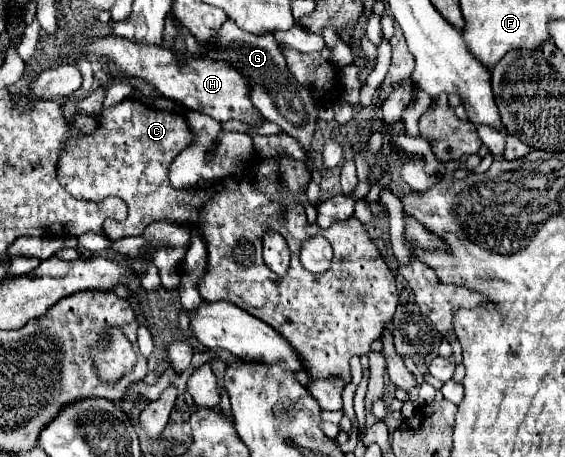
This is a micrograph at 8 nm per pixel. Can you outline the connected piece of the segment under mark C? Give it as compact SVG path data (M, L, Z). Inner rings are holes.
M124 99L120 105L114 105L110 109L102 109L96 119L100 121L96 133L82 135L78 139L72 139L66 149L60 155L58 161L58 181L60 185L74 197L74 199L86 199L94 203L102 203L106 197L120 197L128 207L128 217L124 221L104 221L104 233L110 241L120 241L124 237L140 237L144 229L154 221L168 221L176 225L192 225L202 231L202 237L206 239L206 251L208 251L208 269L198 279L196 287L206 303L216 301L228 301L238 305L240 309L248 311L250 315L262 319L264 323L272 325L282 333L288 343L302 355L306 371L320 379L330 375L340 375L344 381L350 383L350 367L348 361L352 355L366 355L370 351L370 343L376 341L382 335L382 329L386 323L392 321L396 305L398 305L398 291L396 291L396 279L394 273L388 269L386 261L382 259L378 247L368 237L368 231L364 225L350 217L348 221L334 223L328 229L320 229L316 225L306 223L304 205L296 201L298 195L306 193L306 187L310 183L310 171L302 161L296 161L290 155L276 155L272 157L278 163L278 181L284 191L276 193L274 199L268 199L256 185L254 179L250 179L250 173L256 167L258 157L250 157L250 161L238 161L234 167L236 177L236 189L232 179L216 181L208 187L190 187L190 189L174 189L168 181L168 165L170 161L188 145L194 143L194 133L190 133L190 127L186 119L178 113L158 111L152 109L140 101ZM266 231L278 231L288 247L290 247L290 267L284 277L278 277L272 273L262 259L262 235ZM322 235L331 244L333 259L330 269L326 273L314 275L306 271L300 263L300 249L304 245L304 239Z

